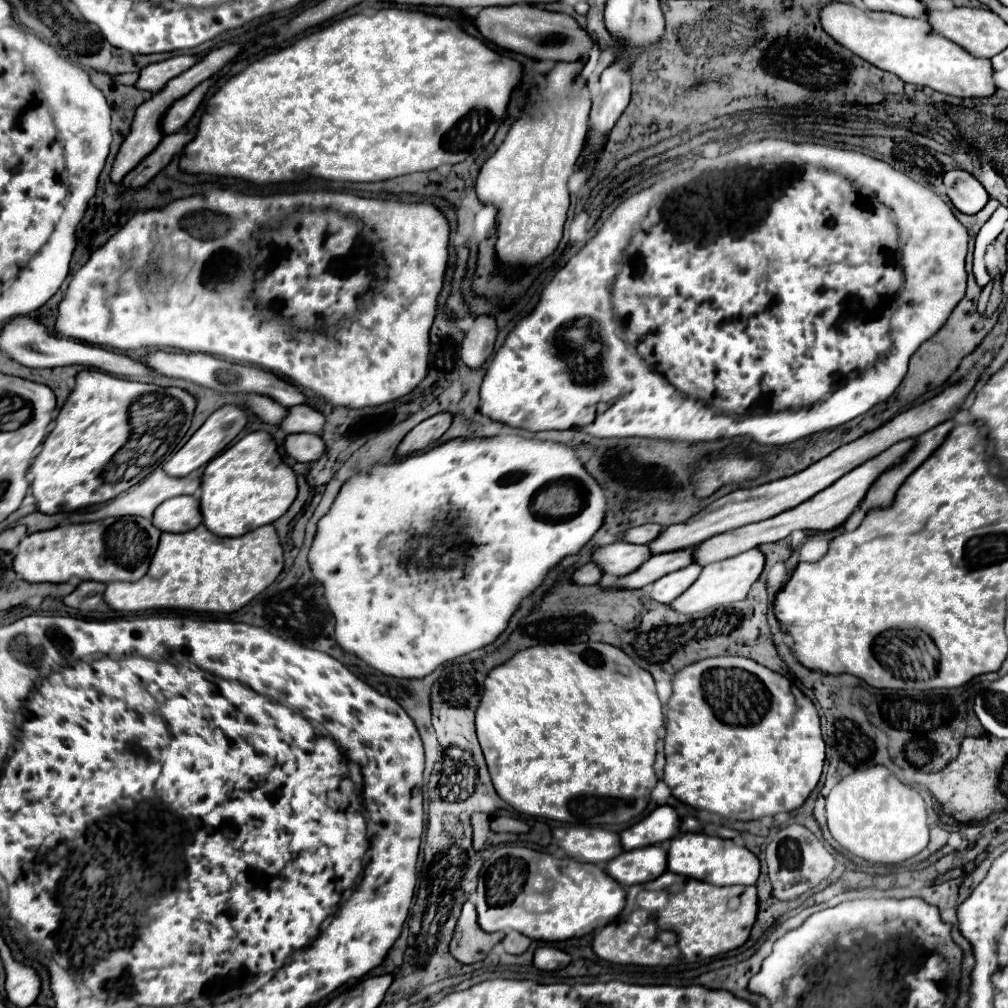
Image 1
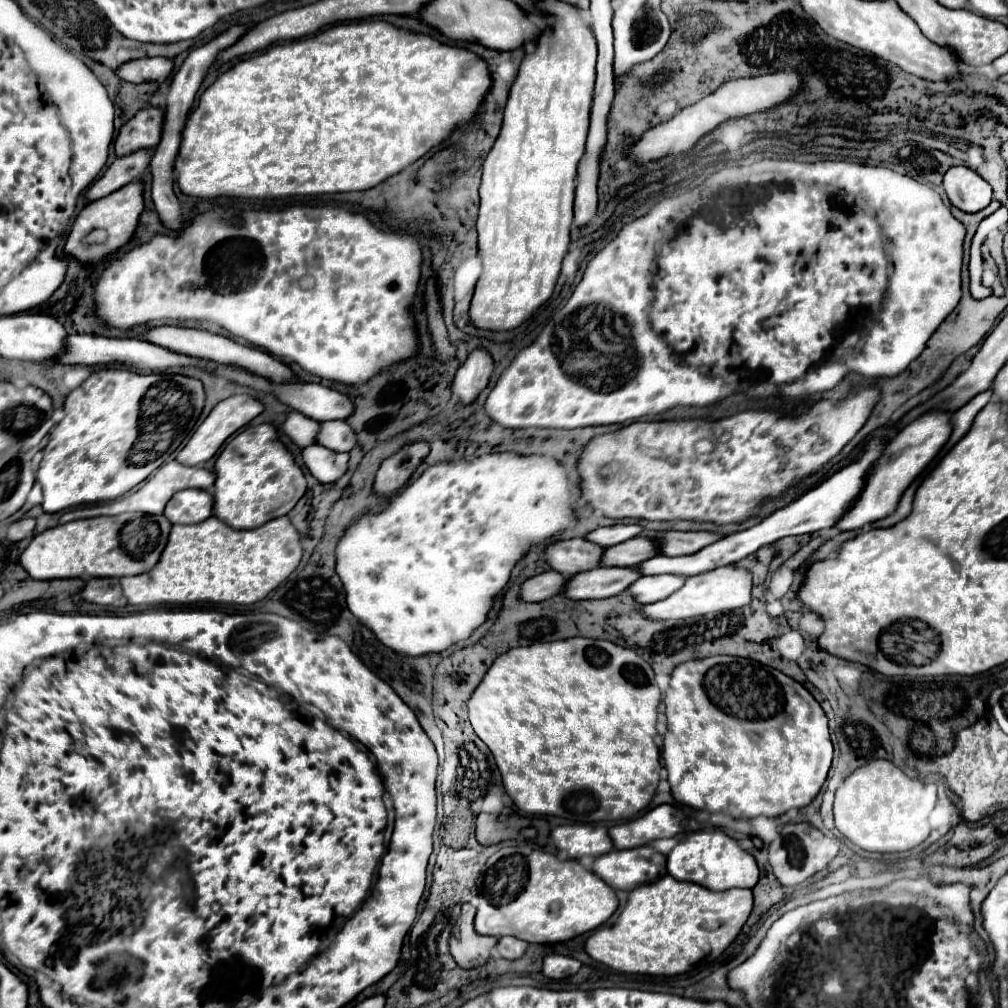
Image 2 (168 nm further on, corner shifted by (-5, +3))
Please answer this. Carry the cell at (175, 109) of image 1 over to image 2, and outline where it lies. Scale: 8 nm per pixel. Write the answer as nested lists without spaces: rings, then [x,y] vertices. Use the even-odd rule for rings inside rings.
[[[147,106],[137,112],[119,132],[115,140],[115,154],[123,156],[139,148],[153,148],[161,140],[165,120],[163,106]]]

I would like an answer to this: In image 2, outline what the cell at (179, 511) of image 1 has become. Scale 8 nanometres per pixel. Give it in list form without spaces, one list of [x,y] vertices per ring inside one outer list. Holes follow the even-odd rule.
[[[179,490],[165,506],[163,516],[171,524],[197,524],[213,514],[213,496],[207,490]]]

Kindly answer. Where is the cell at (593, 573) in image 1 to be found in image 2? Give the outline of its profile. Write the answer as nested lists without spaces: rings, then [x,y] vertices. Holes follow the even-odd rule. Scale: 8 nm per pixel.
[[[549,570],[549,572],[543,572],[543,574],[537,574],[533,576],[531,580],[527,580],[523,584],[523,590],[521,590],[521,598],[527,600],[527,602],[541,602],[541,600],[547,600],[551,596],[557,596],[565,590],[565,582],[569,578],[563,576],[561,572],[555,572],[555,570]]]

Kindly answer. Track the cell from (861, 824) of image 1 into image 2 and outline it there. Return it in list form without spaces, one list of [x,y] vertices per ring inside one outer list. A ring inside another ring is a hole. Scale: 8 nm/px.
[[[873,760],[845,778],[835,792],[835,828],[869,852],[907,852],[927,840],[929,814],[937,800],[935,784],[911,780],[889,760]]]

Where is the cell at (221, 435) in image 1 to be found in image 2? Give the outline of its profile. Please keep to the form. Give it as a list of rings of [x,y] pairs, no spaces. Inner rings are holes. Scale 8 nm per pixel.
[[[239,394],[239,396],[231,396],[227,400],[221,400],[211,414],[203,420],[203,424],[195,430],[195,434],[191,436],[191,440],[185,444],[185,448],[177,454],[177,462],[183,466],[199,466],[205,464],[207,460],[211,460],[217,450],[223,446],[223,442],[235,434],[239,428],[243,428],[245,424],[249,424],[255,416],[259,416],[263,412],[263,404],[257,402],[255,398],[247,396],[247,394]]]

